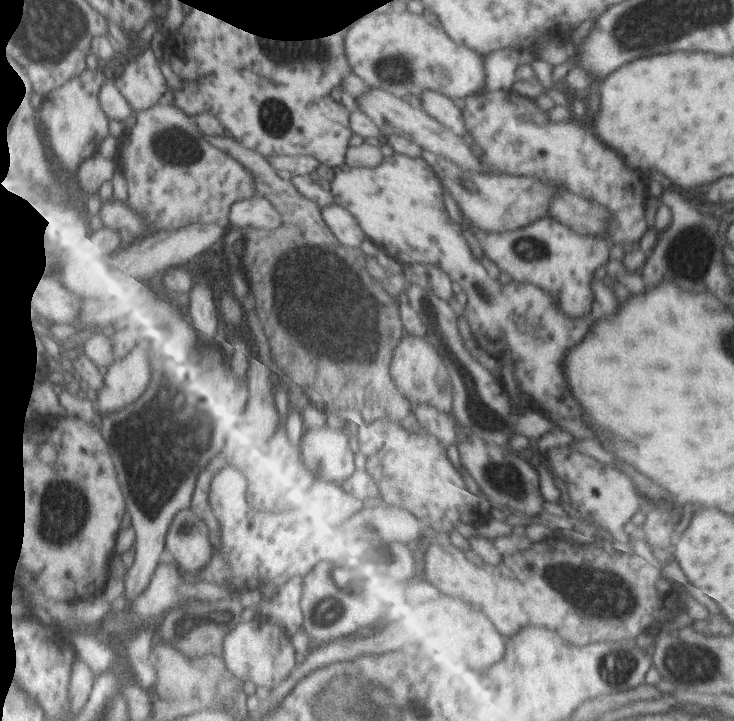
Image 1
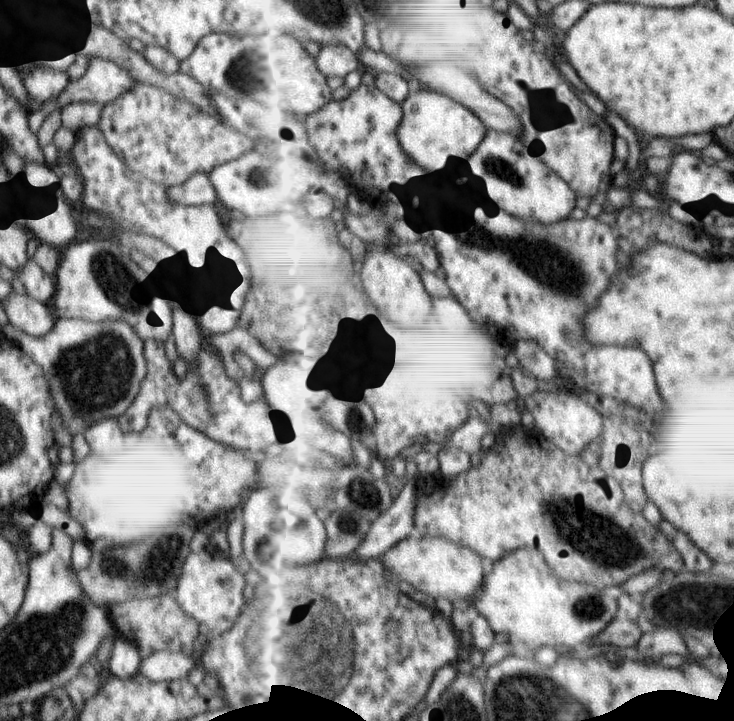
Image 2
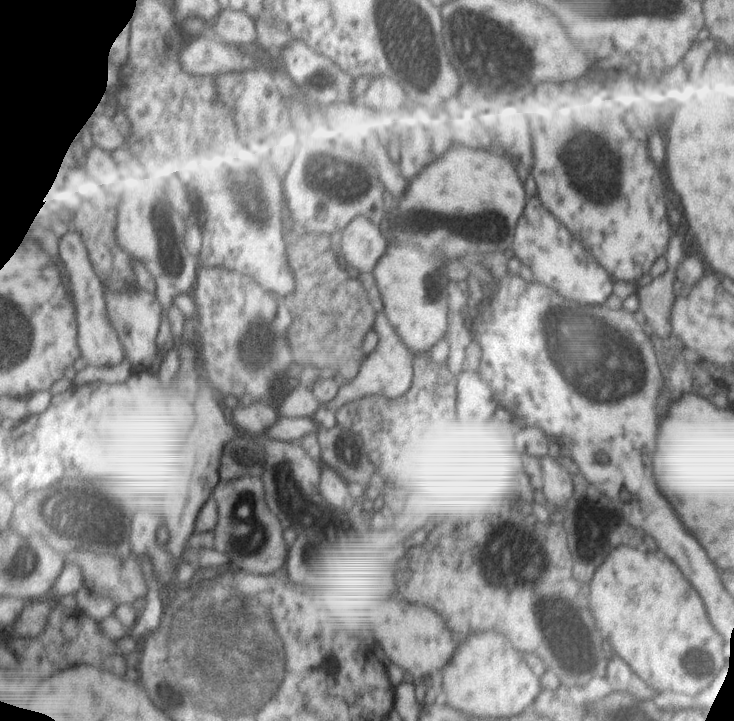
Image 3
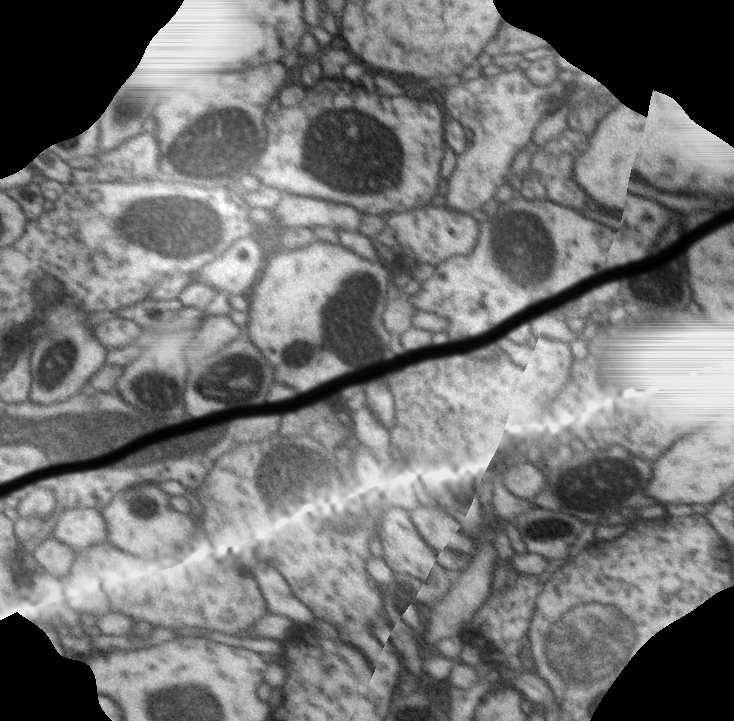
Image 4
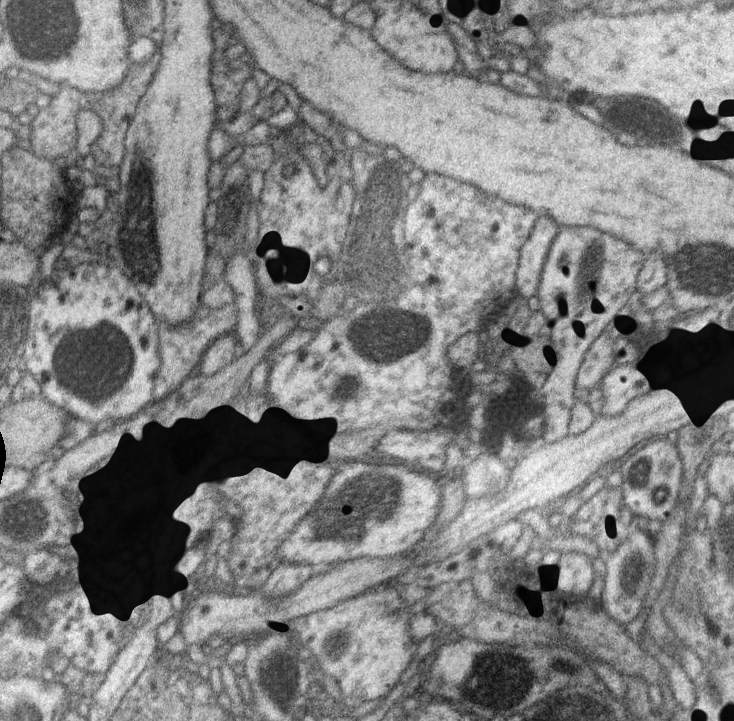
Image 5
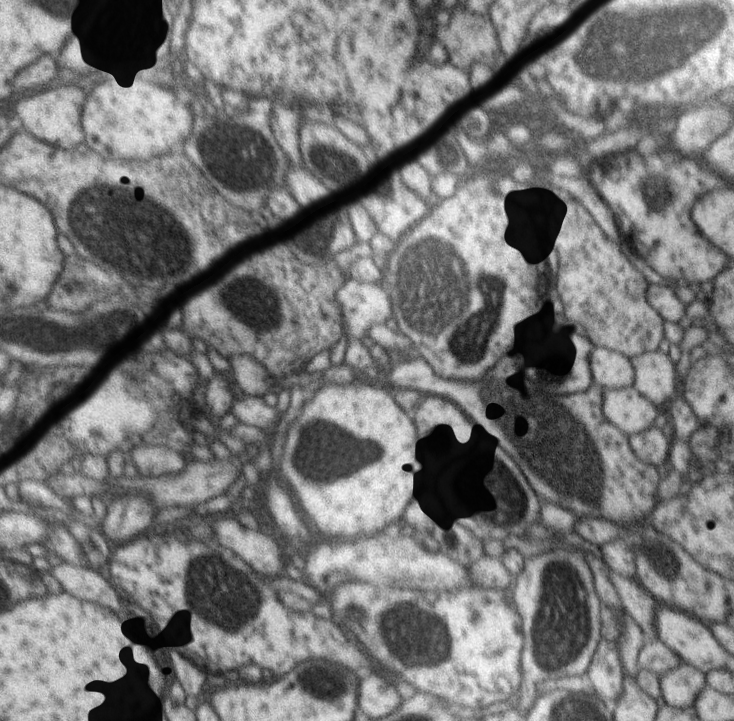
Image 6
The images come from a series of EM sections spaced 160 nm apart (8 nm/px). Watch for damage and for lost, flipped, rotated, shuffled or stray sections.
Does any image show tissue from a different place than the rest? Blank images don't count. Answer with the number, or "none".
5

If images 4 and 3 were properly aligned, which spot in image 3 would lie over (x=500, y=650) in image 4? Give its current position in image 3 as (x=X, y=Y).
(x=190, y=560)

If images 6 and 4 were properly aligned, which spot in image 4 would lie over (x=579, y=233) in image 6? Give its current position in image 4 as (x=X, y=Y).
(x=238, y=612)

